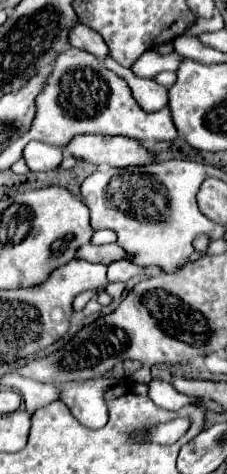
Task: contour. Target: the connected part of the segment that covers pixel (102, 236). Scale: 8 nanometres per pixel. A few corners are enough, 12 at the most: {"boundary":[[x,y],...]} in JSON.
{"boundary":[[98,230],[92,236],[96,246],[116,242],[116,232]]}

